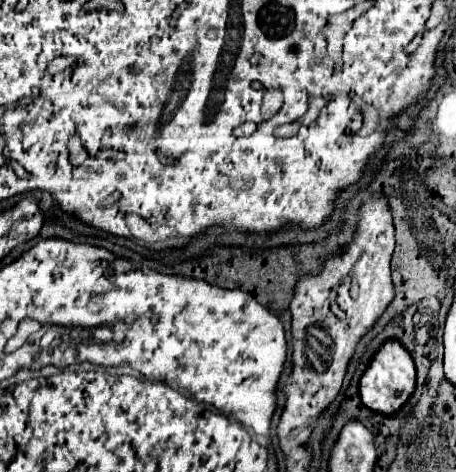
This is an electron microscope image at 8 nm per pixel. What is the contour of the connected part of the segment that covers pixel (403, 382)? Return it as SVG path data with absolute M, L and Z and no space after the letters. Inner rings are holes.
M397 340L385 342L385 346L375 354L373 362L369 364L367 372L361 378L359 394L363 404L381 416L395 416L407 404L413 392L415 392L415 364L409 352Z

